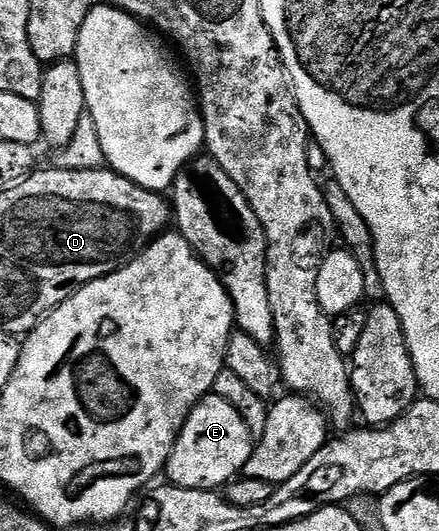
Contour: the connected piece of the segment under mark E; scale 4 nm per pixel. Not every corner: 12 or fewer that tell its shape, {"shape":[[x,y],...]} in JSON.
{"shape":[[212,393],[189,413],[165,475],[214,491],[242,472],[253,436]]}

